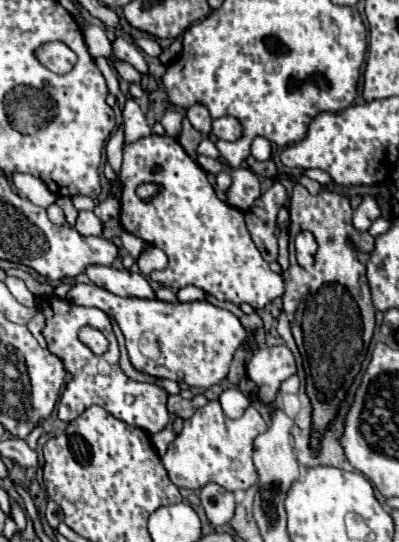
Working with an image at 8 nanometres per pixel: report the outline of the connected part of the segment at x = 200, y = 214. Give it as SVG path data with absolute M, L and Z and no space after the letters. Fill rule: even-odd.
M151 134L125 144L119 178L123 184L123 228L145 242L159 246L169 256L169 266L151 272L151 280L171 290L199 286L217 300L231 300L235 304L247 302L255 310L261 310L271 300L283 296L283 278L281 274L273 274L259 254L247 232L243 212L217 198L201 166L185 154L175 138ZM141 182L159 182L163 184L163 192L155 200L143 204L135 194L135 188Z

